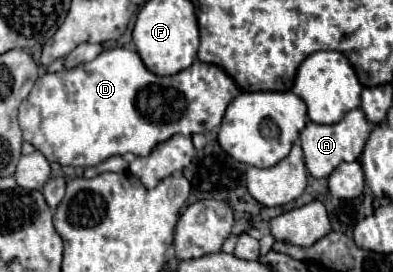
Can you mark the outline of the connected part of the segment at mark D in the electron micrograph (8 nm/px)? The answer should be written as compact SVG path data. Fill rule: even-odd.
M111 48L77 68L39 76L31 94L19 108L19 124L23 138L43 152L49 162L87 168L97 166L109 156L123 156L127 152L135 156L149 156L157 144L169 140L173 134L193 136L207 132L221 124L225 108L237 94L239 88L235 80L219 66L195 60L191 68L185 68L175 76L155 76L145 68L137 52L127 48Z

